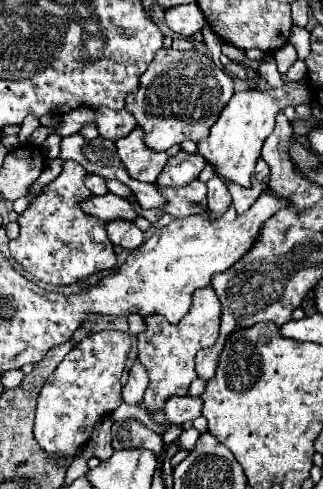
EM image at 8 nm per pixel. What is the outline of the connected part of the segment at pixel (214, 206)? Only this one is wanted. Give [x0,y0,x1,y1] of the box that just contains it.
[208,177,232,217]

